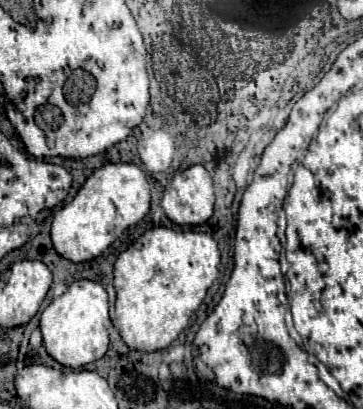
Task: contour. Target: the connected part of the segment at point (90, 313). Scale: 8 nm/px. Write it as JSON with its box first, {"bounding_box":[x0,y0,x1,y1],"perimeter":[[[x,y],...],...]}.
{"bounding_box":[40,279,110,369],"perimeter":[[[90,279],[74,281],[40,315],[40,331],[48,355],[70,369],[78,369],[104,357],[104,353],[108,351],[108,327],[110,317],[106,289]]]}

